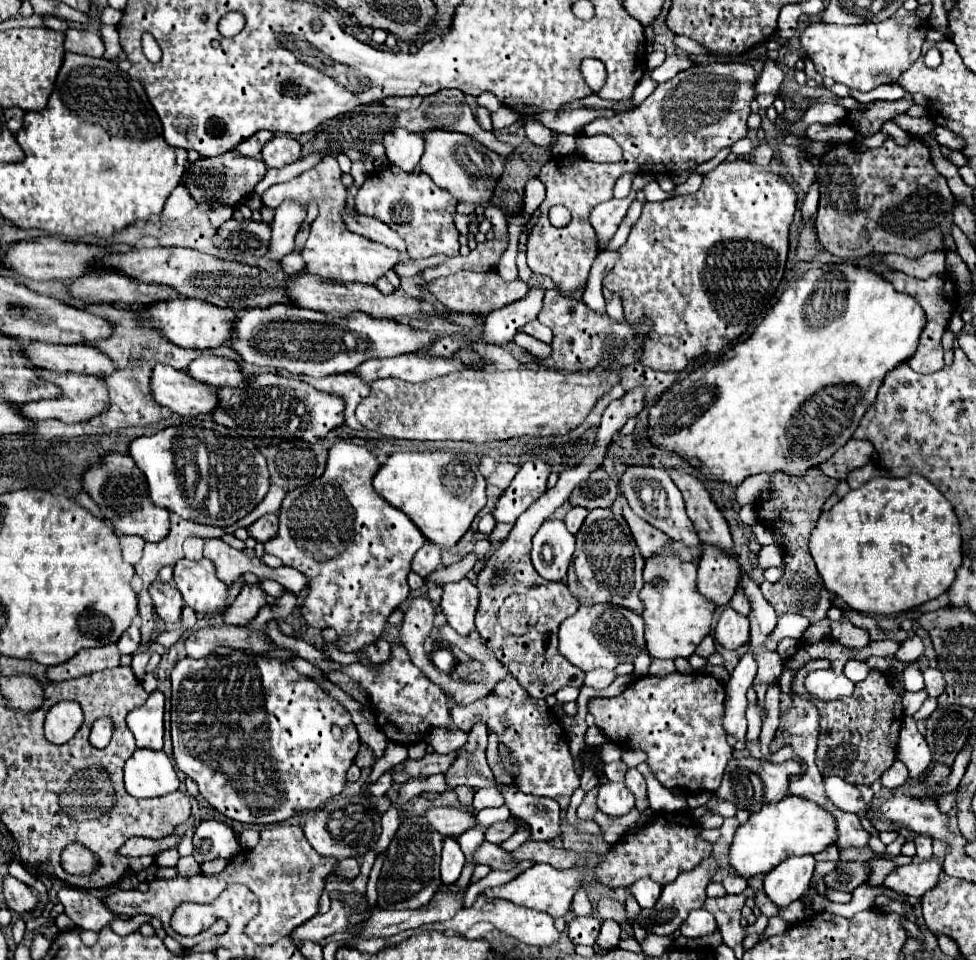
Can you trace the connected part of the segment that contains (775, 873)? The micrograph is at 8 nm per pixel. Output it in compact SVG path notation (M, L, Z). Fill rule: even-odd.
M790 856L764 878L764 892L776 906L800 900L808 890L816 860L812 856Z

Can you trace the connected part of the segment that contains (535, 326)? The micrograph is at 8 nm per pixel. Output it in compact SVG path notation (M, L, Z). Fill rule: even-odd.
M538 320L530 322L526 328L522 328L522 332L528 334L528 336L532 336L532 338L536 338L536 340L540 340L540 342L546 342L546 344L552 342L552 330L546 328L544 324L540 324Z

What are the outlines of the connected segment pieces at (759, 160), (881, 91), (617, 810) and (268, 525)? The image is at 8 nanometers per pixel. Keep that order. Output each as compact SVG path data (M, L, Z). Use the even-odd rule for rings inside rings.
M760 144L754 148L754 162L760 166L766 166L766 164L770 164L772 154L774 154L774 150L770 144Z
M897 83L885 84L869 92L861 92L857 89L850 90L850 96L863 104L867 104L875 100L898 100L902 98L905 93L906 91Z
M604 782L598 788L598 808L608 816L624 816L634 808L634 794L624 782Z
M266 514L248 528L248 536L262 544L268 542L270 538L274 538L276 532L278 532L278 516L276 514Z

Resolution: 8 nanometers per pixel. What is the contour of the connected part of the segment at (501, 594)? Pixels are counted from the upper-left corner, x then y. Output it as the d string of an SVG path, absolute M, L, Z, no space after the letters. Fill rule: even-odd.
M634 388L626 392L620 400L614 400L604 410L596 446L590 450L586 460L576 468L564 470L556 486L544 492L522 516L518 516L514 530L508 534L508 538L500 544L500 548L490 556L490 560L478 574L476 586L480 590L480 604L476 612L476 630L480 632L486 648L494 652L494 656L508 668L508 672L518 680L518 684L526 688L526 692L530 692L530 696L534 698L546 698L550 694L556 694L564 686L580 688L584 684L584 672L566 662L566 658L558 652L558 626L560 622L570 618L580 604L570 594L564 582L546 582L542 576L538 576L530 562L532 536L542 526L542 522L546 522L546 518L568 500L570 492L582 480L586 480L592 470L598 468L598 464L604 460L608 444L612 442L612 436L626 424L628 418L638 416L644 406L644 388ZM512 618L536 618L536 624L526 634L516 636L512 634Z

